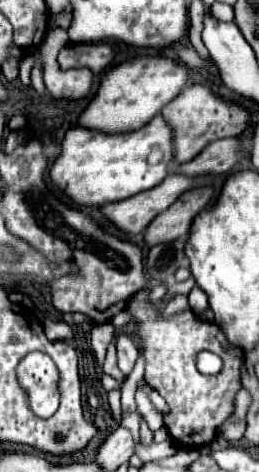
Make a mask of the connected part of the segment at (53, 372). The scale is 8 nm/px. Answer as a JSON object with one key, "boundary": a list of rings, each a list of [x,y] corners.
{"boundary":[[[30,352],[20,360],[16,376],[26,390],[30,410],[40,418],[50,418],[60,404],[60,372],[56,364],[43,352]]]}

